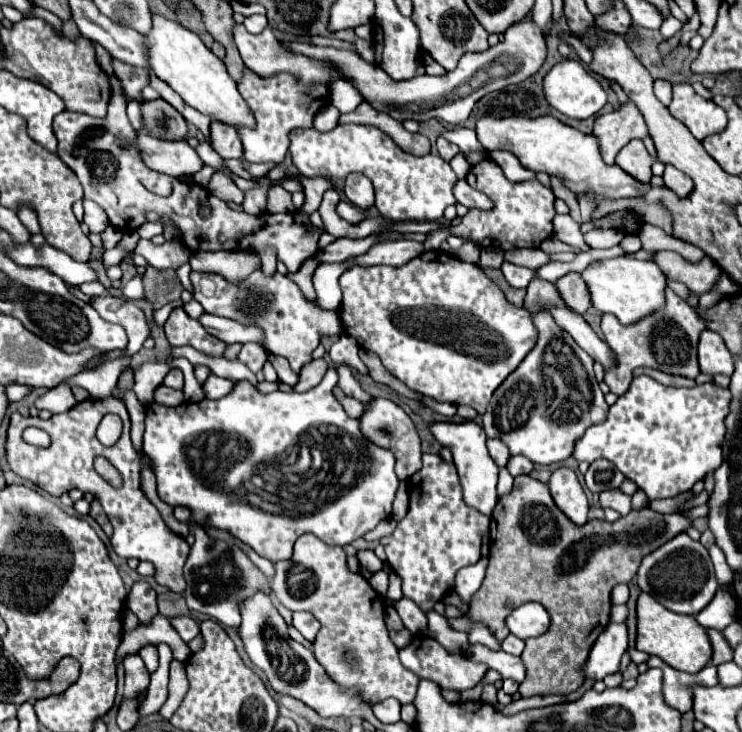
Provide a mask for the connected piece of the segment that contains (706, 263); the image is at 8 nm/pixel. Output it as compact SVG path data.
M659 251L653 255L653 261L669 279L685 283L697 295L709 293L723 273L721 269L717 269L717 263L715 263L715 277L713 277L711 257L703 257L699 263L689 263L673 251Z

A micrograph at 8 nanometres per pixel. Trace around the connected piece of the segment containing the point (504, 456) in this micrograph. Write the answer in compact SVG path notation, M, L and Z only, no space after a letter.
M487 439L487 449L489 449L489 455L493 457L493 461L495 461L499 467L505 467L505 465L507 465L509 449L505 447L505 443L501 443L501 441L497 441L497 439Z

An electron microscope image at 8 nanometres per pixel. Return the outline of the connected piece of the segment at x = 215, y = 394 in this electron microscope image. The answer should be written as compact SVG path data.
M209 375L207 381L203 383L203 393L207 399L219 399L219 397L227 395L231 391L231 387L233 387L233 381L225 381L221 377Z

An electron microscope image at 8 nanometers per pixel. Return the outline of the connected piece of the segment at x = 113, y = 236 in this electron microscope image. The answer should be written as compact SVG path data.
M108 225L105 231L101 233L104 250L106 251L113 249L122 238L122 235L123 231L117 229L116 227L113 227L112 225Z

